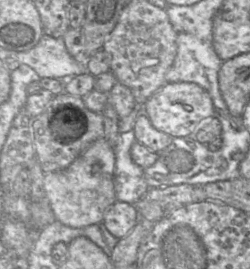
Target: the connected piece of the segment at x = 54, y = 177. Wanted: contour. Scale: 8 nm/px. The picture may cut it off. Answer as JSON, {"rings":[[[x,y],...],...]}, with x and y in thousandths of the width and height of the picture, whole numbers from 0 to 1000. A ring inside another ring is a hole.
{"rings":[[[408,513],[372,528],[264,628],[180,647],[180,736],[220,818],[284,848],[336,848],[412,825],[424,784],[464,751],[456,628],[456,550]]]}

